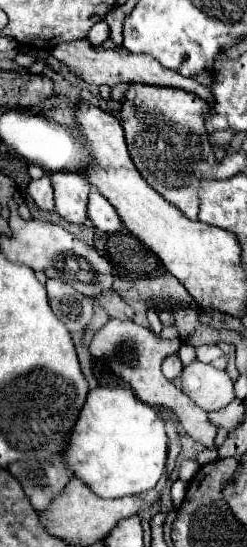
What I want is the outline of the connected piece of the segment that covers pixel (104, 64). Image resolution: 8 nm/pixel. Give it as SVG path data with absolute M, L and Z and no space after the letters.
M77 39L77 41L65 41L53 49L55 59L59 59L63 65L69 67L73 75L77 75L81 81L91 83L91 85L109 85L115 87L119 83L145 83L145 85L161 85L161 87L179 87L191 93L197 93L201 99L205 99L213 107L213 93L209 87L199 85L197 81L177 75L175 71L169 71L157 63L151 55L133 55L123 49L103 49L103 47L93 47L89 39Z

